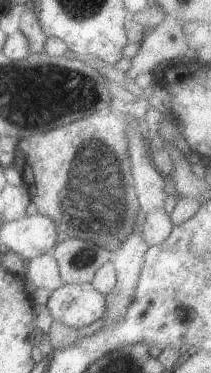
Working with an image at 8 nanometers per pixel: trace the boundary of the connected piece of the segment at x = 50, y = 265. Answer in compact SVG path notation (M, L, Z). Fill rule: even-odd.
M51 253L38 254L27 260L27 267L24 274L35 288L44 288L50 292L63 284L59 277L59 270L56 261Z

